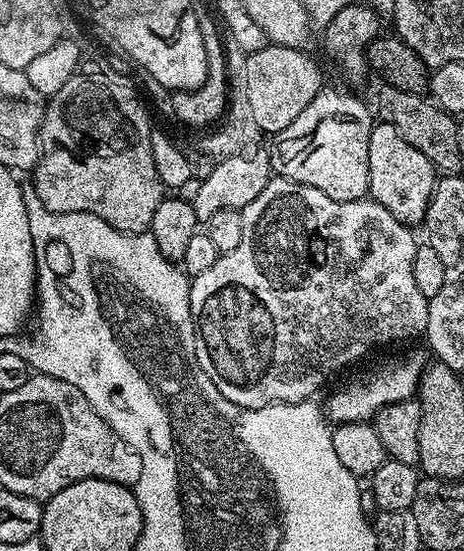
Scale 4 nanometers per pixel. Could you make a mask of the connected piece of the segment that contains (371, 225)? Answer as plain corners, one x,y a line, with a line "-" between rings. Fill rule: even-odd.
281,176
271,177
270,183
242,210
244,220
244,237
232,252
219,254
216,264
208,268
208,272
200,272
200,276
192,279
190,284
190,311
194,321
194,333
198,335
196,360
204,372
208,372
208,380
216,384
218,391
232,404
244,408
264,408
273,402
304,402
315,397
314,393
333,376
337,370
350,366
361,360
365,354
373,352
377,346
390,346
393,342
402,342
405,338
425,335
428,324
428,308
430,303
420,292
416,280
412,277
412,260
416,260
416,248
419,243
414,239
415,231
406,226
384,204
372,197
357,198
341,202
332,200
320,192
320,188
312,188
308,184
293,182

